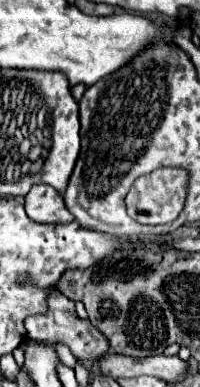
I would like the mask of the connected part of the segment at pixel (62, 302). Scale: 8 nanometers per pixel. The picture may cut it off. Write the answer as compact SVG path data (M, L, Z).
M48 289L48 311L46 313L40 313L40 315L32 315L24 321L24 327L28 331L28 337L32 337L32 341L48 341L48 343L60 343L64 341L76 359L80 361L96 361L100 357L100 353L106 353L108 351L108 341L106 337L86 319L82 321L78 315L76 315L76 309L74 309L74 301L64 297L60 291L56 289Z

